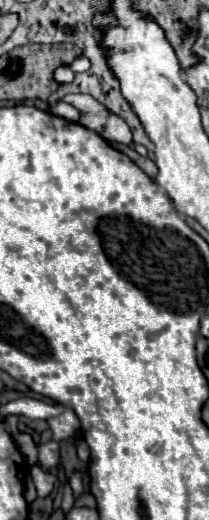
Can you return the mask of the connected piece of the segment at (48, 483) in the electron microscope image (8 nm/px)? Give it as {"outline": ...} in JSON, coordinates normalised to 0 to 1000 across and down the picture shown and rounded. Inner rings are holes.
{"outline":[[[172,892],[148,900],[148,919],[167,927],[182,956],[211,958],[239,952],[263,931],[263,915],[254,912],[206,908],[206,902]]]}

